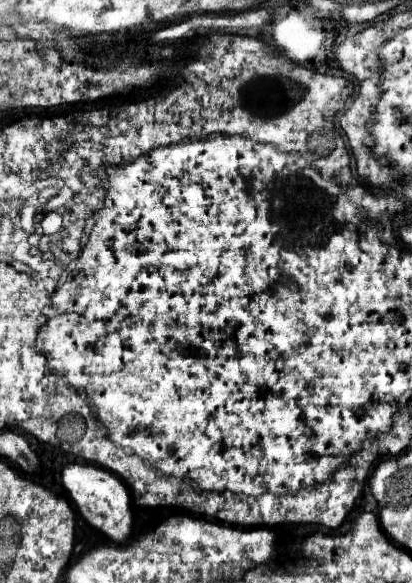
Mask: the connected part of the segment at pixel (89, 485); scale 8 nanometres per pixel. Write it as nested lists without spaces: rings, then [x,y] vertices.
[[[67,463],[61,471],[61,479],[63,479],[63,487],[69,493],[75,509],[81,513],[81,517],[91,527],[107,535],[113,543],[129,541],[129,537],[133,535],[131,493],[117,475],[101,467],[89,465],[89,463]]]

